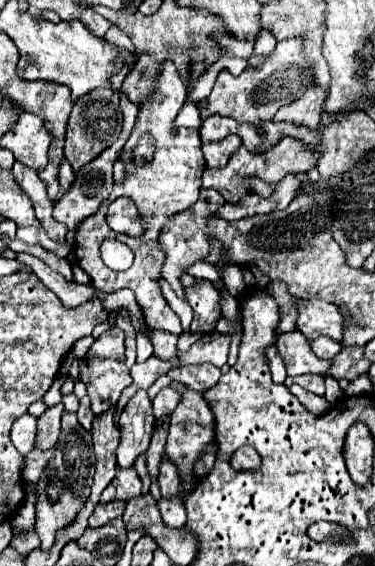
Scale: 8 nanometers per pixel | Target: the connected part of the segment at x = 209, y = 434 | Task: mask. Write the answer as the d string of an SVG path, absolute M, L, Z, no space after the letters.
M172 381L170 383L170 389L178 391L182 395L182 399L180 399L178 407L172 413L170 433L168 433L168 441L166 441L166 453L180 467L180 475L182 475L184 487L186 489L192 489L192 485L194 485L192 467L200 459L202 449L206 449L206 445L210 445L210 441L214 441L214 417L212 417L208 405L202 399L202 393L190 389L188 385L184 385L180 381Z

